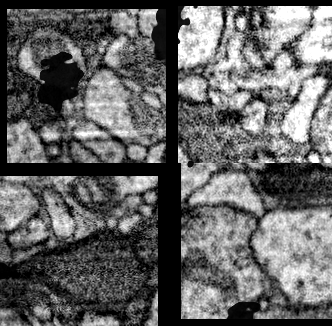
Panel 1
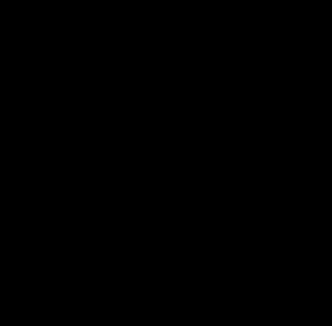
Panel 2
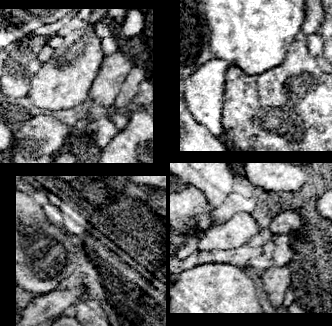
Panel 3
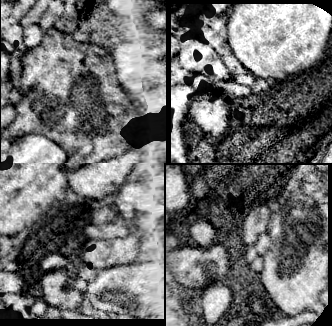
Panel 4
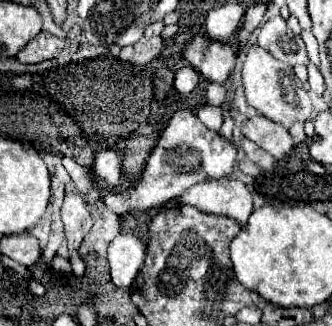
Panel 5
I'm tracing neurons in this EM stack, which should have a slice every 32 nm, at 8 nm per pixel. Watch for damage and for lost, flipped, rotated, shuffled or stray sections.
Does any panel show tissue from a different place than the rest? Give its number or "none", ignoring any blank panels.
none

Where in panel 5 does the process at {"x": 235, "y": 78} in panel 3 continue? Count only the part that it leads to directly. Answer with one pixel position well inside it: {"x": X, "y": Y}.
{"x": 188, "y": 287}

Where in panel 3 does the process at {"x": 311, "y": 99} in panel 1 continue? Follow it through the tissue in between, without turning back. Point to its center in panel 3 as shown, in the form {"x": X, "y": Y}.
{"x": 269, "y": 173}

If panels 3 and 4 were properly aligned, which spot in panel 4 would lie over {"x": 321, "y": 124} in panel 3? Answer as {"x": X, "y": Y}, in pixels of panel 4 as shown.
{"x": 67, "y": 68}

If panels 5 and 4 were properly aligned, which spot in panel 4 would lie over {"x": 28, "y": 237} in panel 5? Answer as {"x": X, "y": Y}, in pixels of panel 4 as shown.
{"x": 220, "y": 11}

